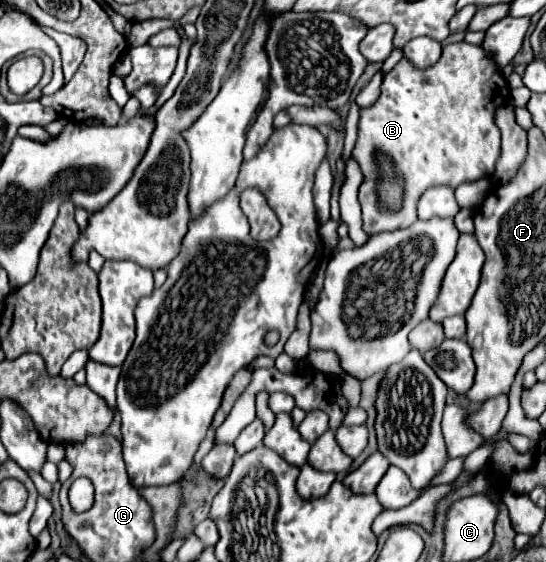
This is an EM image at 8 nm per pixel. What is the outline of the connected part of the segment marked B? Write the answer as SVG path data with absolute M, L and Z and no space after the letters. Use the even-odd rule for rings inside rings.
M465 41L451 43L443 49L441 59L421 71L415 69L407 59L401 59L391 73L383 77L381 97L373 107L363 109L359 117L359 137L353 149L353 157L363 169L363 181L358 190L358 200L363 209L363 229L367 235L381 231L405 229L417 221L417 201L421 193L435 185L457 187L465 181L477 181L493 175L497 157L501 157L501 133L493 123L493 113L497 107L509 101L509 85L495 67L495 61L479 45L469 45ZM378 153L391 159L395 175L403 181L403 201L397 212L385 211L378 204L379 167L376 163Z

